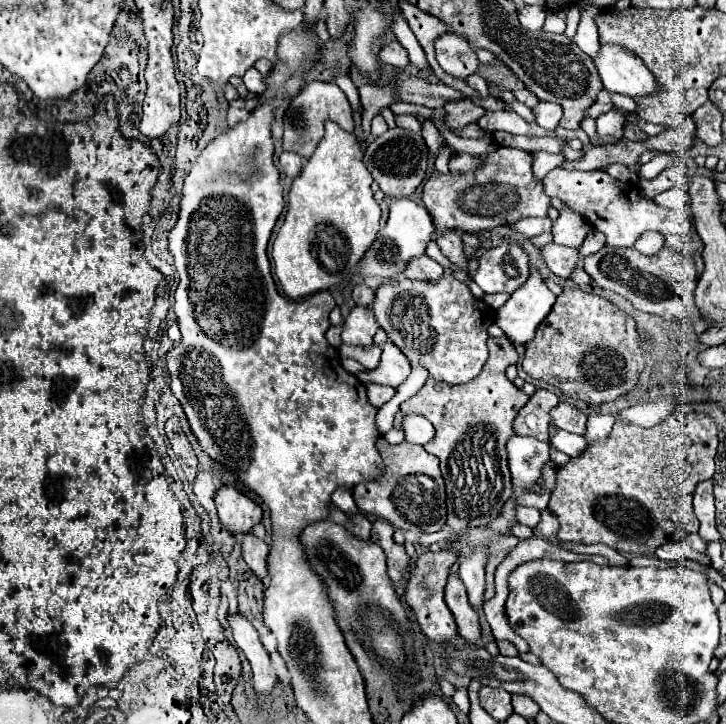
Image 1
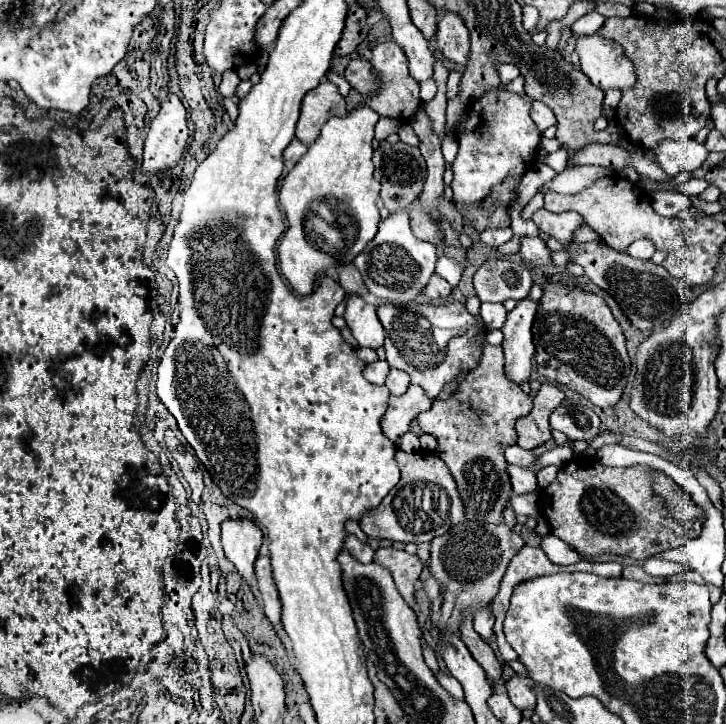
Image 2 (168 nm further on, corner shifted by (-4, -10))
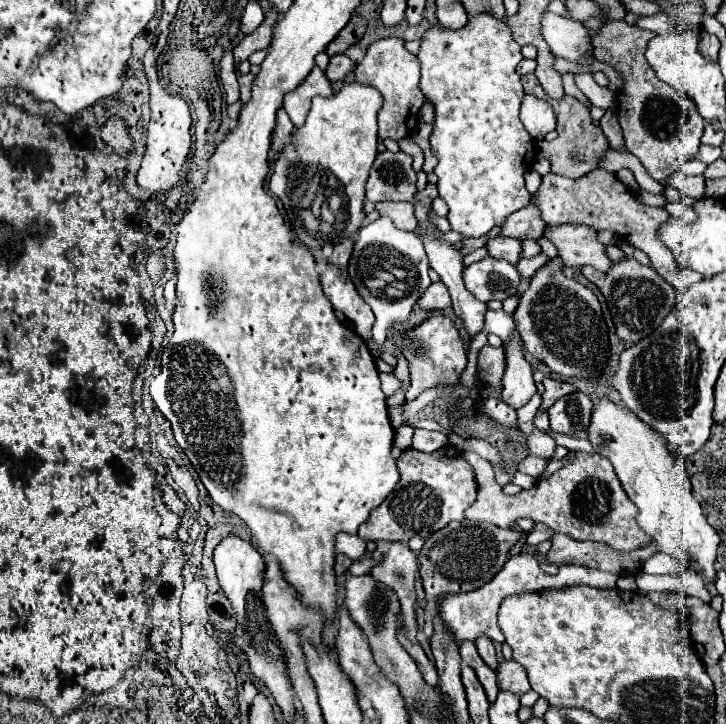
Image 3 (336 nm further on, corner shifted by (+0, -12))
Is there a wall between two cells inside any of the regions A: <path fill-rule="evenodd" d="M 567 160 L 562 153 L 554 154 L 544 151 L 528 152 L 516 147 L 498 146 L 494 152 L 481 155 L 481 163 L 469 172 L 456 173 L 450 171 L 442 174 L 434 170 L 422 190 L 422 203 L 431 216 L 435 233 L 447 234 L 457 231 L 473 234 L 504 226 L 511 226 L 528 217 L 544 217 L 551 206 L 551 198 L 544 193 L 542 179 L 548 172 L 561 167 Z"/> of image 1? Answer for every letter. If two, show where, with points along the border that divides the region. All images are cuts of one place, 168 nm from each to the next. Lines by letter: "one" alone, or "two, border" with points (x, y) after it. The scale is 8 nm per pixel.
A: two, border (531, 153), (533, 173), (541, 180)

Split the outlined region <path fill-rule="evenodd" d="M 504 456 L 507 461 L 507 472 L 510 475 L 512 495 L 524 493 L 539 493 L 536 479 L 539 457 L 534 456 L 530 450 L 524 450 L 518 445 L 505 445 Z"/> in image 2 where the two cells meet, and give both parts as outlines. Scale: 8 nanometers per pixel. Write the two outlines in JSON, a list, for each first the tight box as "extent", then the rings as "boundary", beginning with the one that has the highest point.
[{"extent":[503,445,539,468],"boundary":[[[505,445],[503,449],[507,463],[536,468],[539,457],[534,456],[530,450],[524,450],[518,445]]]},{"extent":[507,463,540,495],"boundary":[[[507,463],[507,472],[510,475],[512,495],[539,493],[540,487],[536,479],[536,469]]]}]

